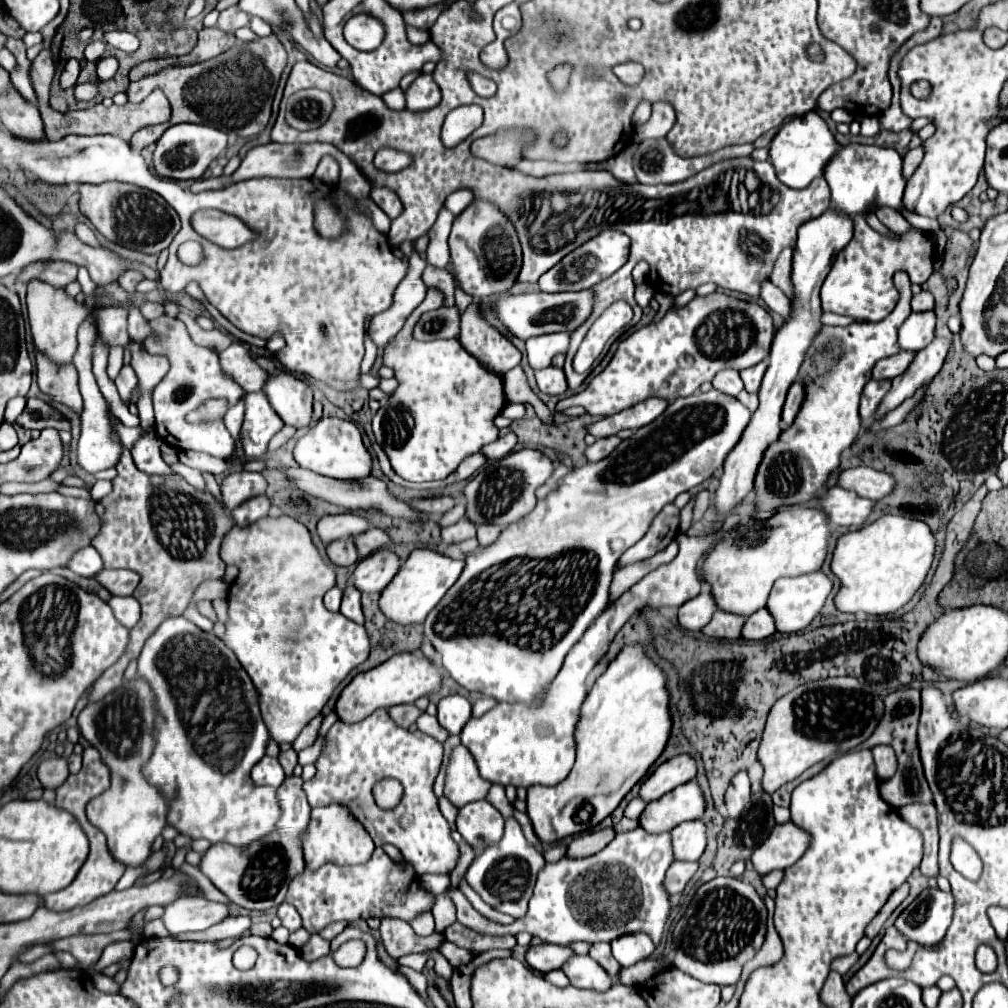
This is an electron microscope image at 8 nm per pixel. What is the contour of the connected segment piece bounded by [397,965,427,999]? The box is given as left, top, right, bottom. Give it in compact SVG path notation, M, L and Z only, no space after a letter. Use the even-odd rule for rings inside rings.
M397 967L397 971L399 973L405 973L405 977L409 979L409 983L413 983L413 987L427 999L427 993L425 993L425 989L427 989L427 979L425 979L425 975L423 973L417 973L417 971L413 971L413 969L409 969L409 967Z

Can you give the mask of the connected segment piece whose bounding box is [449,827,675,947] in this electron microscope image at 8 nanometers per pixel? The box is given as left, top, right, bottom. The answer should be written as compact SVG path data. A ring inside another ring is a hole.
M637 827L633 831L615 835L615 839L603 851L591 857L583 857L583 859L563 857L557 863L547 863L537 875L535 893L529 901L527 915L517 919L513 925L499 925L495 921L485 919L471 907L471 903L465 899L465 895L459 889L451 889L449 897L457 907L457 921L479 933L483 931L489 935L505 935L505 933L517 935L519 931L529 931L533 937L539 937L543 943L555 943L555 945L567 945L573 941L587 941L587 943L607 941L609 943L621 935L647 933L657 947L663 939L665 923L675 907L671 903L669 891L665 889L665 873L673 861L675 859L673 859L673 845L671 845L669 831L653 835L653 833L647 833L643 827Z

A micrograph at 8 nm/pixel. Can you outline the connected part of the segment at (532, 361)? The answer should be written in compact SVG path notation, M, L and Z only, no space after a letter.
M549 333L541 337L527 339L525 349L527 349L527 359L529 365L539 371L545 369L551 361L551 357L563 349L569 347L569 335L567 333Z

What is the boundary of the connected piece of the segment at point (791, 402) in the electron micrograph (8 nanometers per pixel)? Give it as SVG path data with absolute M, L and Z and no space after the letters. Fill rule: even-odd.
M795 381L787 393L787 401L785 401L785 407L783 407L783 423L785 425L791 425L803 405L803 399L805 399L805 383L803 381Z

